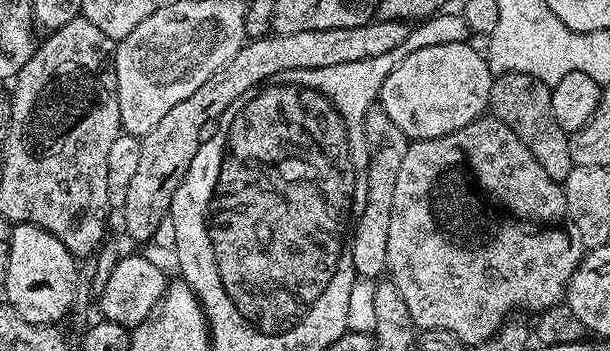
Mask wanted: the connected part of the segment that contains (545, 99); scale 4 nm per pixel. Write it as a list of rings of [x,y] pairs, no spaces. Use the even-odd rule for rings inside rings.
[[[506,73],[493,78],[488,105],[491,114],[501,119],[510,129],[514,129],[522,145],[526,145],[526,149],[534,153],[538,165],[546,169],[546,177],[562,181],[574,164],[570,157],[569,132],[564,131],[558,121],[554,121],[554,113],[550,109],[551,100],[552,87],[549,84],[526,73]]]

